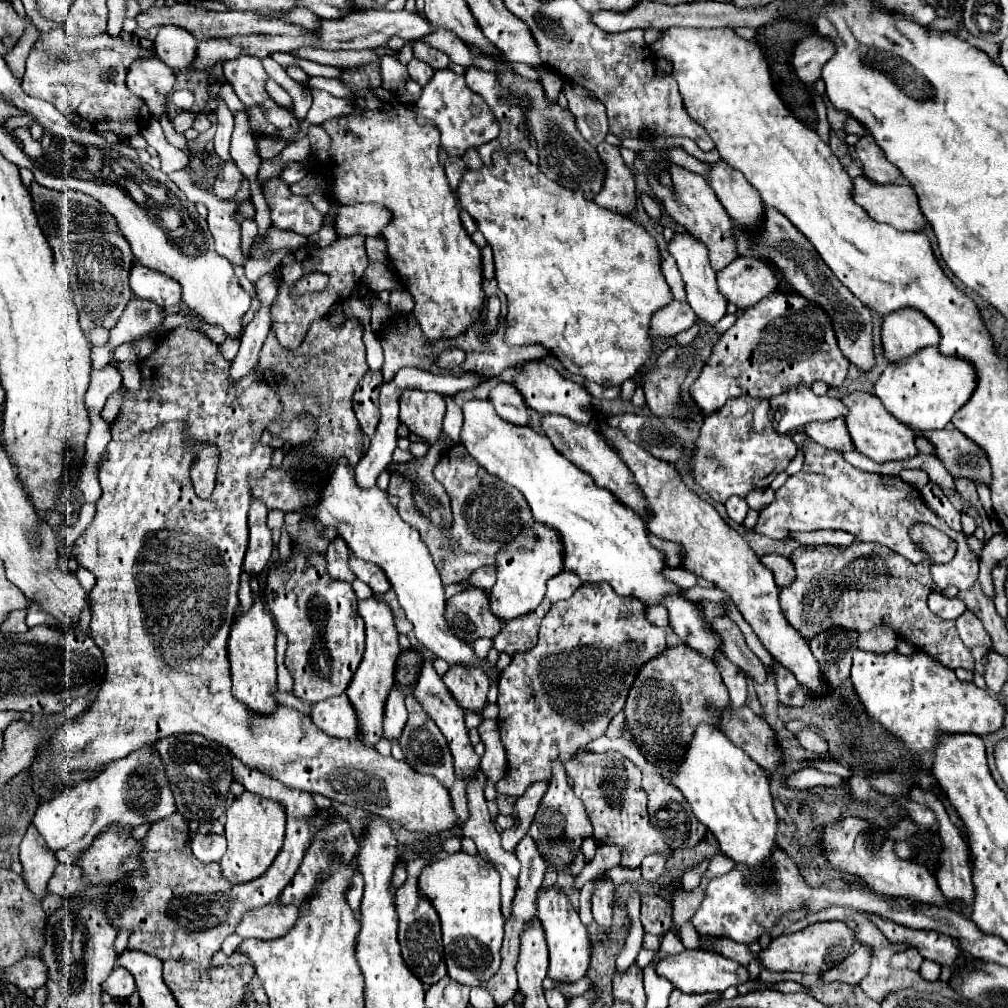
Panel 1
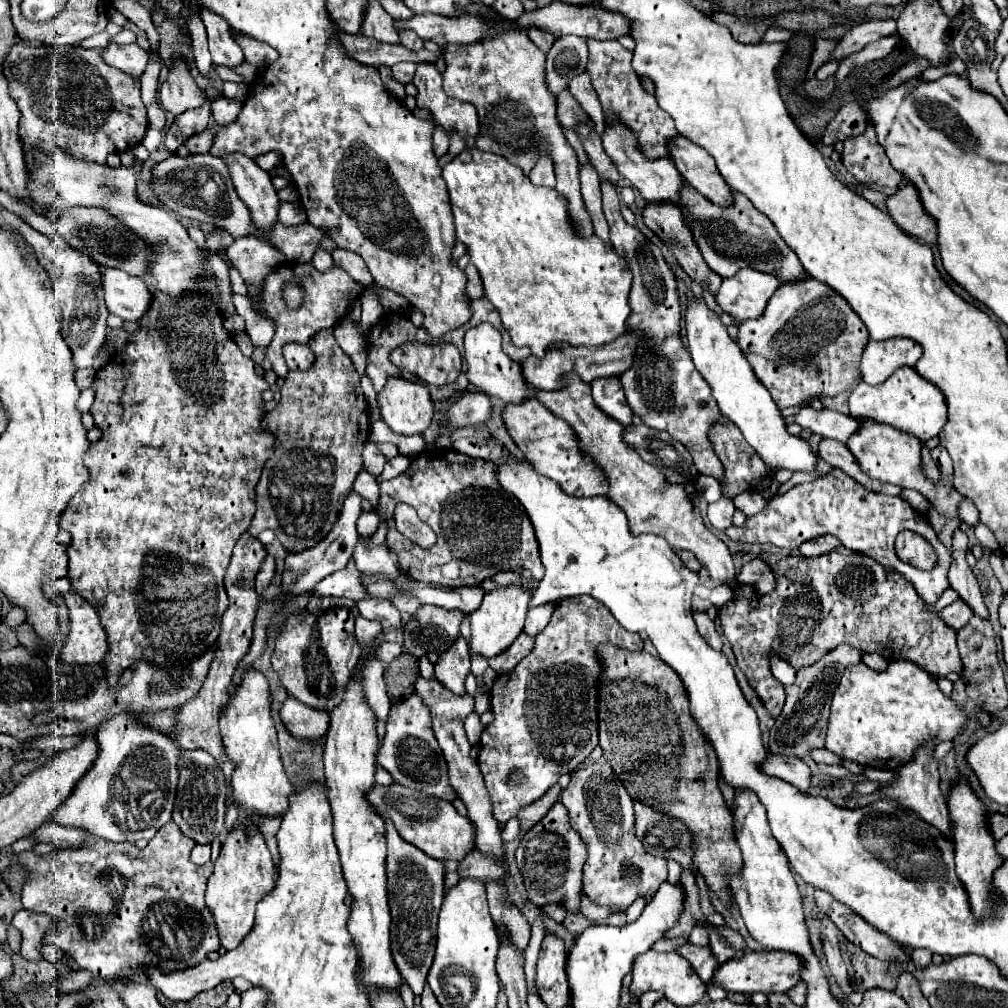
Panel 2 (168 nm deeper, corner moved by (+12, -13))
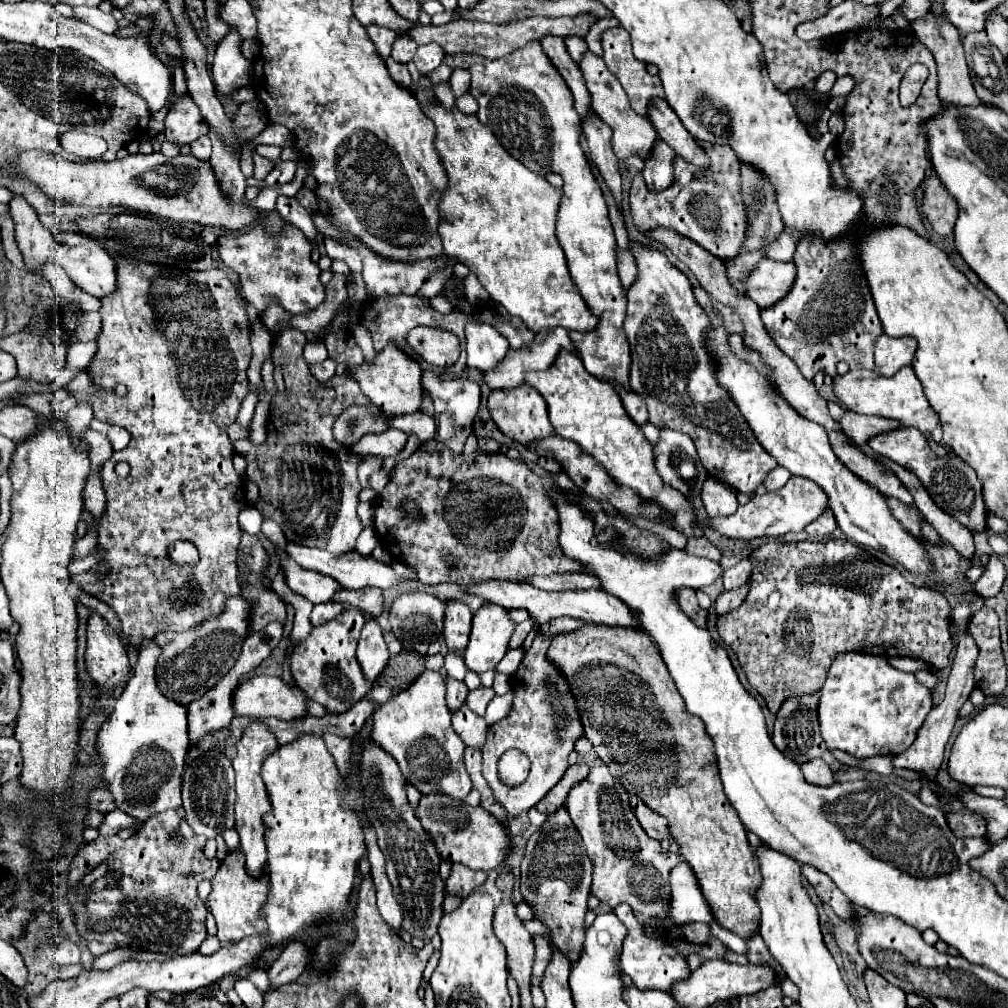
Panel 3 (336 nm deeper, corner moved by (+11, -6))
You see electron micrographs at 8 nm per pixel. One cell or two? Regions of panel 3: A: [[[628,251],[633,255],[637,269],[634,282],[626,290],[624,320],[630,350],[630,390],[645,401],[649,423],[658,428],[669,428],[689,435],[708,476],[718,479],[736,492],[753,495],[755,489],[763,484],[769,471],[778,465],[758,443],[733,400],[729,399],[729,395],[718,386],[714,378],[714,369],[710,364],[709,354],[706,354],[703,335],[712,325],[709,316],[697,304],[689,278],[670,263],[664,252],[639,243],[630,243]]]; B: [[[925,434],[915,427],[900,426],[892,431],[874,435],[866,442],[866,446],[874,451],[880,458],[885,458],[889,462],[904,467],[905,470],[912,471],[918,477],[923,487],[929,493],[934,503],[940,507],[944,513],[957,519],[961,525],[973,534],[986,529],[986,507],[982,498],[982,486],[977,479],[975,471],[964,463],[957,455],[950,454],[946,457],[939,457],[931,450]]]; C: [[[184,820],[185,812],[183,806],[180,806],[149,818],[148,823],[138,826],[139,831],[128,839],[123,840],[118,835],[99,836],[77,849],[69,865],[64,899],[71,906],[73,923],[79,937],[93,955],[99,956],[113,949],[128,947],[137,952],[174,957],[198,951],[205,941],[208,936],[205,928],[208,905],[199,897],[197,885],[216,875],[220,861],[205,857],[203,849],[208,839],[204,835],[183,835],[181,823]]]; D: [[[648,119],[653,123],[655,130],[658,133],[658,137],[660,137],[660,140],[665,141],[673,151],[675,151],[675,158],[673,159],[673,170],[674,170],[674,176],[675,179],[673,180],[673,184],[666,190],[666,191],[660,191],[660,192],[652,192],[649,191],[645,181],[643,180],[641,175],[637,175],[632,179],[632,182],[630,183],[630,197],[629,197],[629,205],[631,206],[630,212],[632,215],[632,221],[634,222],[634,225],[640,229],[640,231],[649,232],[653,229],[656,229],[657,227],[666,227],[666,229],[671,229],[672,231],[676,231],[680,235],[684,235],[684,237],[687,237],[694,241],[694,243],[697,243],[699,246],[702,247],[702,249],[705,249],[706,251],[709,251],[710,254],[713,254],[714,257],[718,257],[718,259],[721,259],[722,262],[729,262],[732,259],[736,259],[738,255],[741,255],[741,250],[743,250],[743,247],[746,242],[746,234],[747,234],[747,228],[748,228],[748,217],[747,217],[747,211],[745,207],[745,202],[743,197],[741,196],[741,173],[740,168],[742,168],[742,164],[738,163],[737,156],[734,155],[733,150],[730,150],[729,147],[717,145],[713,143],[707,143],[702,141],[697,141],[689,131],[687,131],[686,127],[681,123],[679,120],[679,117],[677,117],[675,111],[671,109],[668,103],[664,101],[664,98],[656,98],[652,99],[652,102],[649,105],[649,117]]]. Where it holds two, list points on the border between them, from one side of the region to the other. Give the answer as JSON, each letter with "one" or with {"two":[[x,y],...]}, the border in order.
{"A":"one","B":"one","C":"one","D":{"two":[[698,142],[708,157],[708,163],[704,167],[694,166],[682,157],[676,156]]}}

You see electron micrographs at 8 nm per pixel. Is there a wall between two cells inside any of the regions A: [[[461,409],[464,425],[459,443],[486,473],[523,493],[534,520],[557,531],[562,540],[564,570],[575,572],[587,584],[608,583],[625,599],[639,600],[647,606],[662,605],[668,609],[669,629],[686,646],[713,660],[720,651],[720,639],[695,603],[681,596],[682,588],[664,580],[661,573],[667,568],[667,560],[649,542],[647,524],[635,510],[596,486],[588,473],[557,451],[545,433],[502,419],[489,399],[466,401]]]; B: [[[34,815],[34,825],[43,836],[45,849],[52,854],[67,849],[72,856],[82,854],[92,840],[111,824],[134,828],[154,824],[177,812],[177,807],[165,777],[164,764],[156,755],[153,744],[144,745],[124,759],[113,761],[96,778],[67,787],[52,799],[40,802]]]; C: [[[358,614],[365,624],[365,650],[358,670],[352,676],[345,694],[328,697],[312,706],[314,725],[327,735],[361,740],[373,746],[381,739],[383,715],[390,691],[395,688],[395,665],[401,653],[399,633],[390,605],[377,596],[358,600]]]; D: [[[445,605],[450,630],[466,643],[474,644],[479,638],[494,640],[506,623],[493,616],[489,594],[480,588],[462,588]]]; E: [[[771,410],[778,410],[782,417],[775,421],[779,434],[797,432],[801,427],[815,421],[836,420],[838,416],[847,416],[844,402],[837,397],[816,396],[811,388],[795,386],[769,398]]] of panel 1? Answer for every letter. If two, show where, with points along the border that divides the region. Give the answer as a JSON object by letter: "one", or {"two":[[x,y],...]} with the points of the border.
{"A":"one","B":"one","C":{"two":[[345,694],[359,722],[361,739]]},"D":"one","E":"one"}

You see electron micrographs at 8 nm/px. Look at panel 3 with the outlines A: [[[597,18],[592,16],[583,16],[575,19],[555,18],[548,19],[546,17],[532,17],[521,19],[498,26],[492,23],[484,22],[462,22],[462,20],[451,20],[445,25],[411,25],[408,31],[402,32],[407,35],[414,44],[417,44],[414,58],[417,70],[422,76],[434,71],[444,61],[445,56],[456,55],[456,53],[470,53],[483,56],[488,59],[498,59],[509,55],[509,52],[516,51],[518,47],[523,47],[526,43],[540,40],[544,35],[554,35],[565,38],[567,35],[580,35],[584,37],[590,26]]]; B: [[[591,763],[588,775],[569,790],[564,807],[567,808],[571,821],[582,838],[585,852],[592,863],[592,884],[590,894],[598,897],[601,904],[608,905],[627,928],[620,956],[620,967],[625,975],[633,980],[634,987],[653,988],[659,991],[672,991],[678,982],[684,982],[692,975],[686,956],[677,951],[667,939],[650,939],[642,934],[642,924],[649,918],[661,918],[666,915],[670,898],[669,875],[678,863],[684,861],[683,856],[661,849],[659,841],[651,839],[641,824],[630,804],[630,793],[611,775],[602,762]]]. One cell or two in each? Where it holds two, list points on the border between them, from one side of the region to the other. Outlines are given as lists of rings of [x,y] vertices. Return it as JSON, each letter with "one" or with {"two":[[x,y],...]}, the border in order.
{"A":{"two":[[418,46],[427,42],[434,42],[446,55]]},"B":{"two":[[614,910],[620,903],[625,902],[632,910],[634,916],[642,923]]}}

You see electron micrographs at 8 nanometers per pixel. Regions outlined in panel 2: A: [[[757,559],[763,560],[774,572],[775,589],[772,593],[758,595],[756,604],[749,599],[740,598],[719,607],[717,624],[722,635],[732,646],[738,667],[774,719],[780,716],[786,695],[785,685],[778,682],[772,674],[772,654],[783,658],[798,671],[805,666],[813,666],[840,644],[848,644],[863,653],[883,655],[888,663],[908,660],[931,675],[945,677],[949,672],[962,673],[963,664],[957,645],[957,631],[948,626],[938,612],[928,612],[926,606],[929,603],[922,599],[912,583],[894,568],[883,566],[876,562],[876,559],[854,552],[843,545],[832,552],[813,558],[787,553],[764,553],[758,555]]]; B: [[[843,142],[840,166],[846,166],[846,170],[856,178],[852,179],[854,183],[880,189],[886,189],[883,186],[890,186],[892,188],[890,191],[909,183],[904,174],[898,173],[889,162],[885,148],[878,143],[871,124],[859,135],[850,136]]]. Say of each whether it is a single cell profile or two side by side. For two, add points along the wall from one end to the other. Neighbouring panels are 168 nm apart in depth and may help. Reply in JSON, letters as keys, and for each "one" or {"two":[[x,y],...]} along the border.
{"A":"one","B":"one"}

